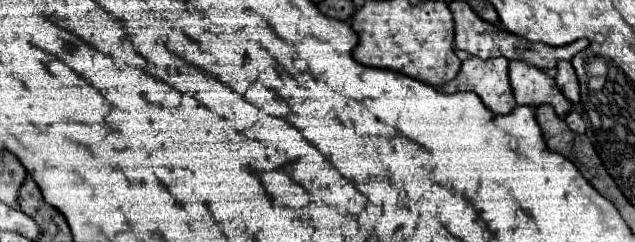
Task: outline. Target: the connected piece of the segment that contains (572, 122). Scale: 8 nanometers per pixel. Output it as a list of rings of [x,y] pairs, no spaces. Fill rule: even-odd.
[[[569,112],[567,118],[565,118],[565,122],[567,122],[567,126],[573,132],[577,132],[577,134],[583,134],[585,132],[585,122],[583,122],[583,118],[577,112]]]

